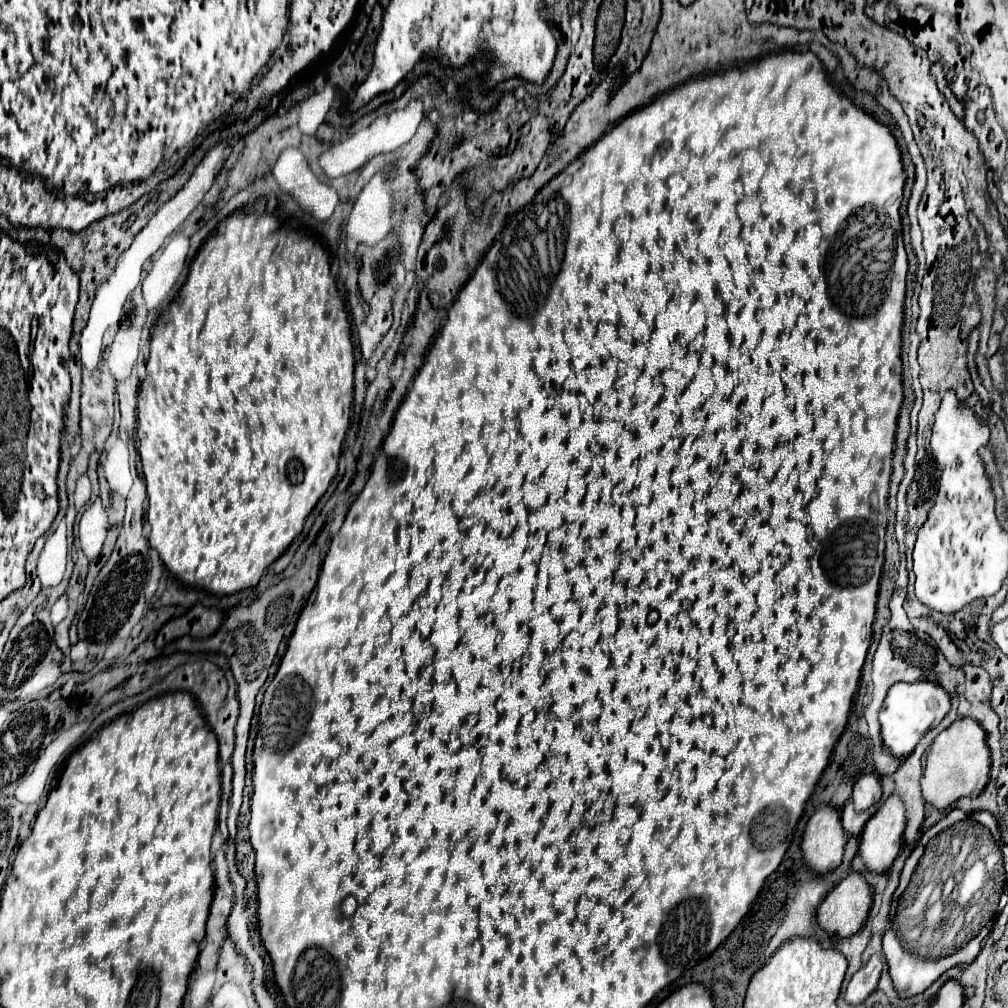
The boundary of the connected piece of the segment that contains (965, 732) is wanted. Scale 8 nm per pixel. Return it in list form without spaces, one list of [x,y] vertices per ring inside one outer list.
[[[964,717],[944,729],[926,753],[922,795],[936,809],[946,809],[960,797],[978,797],[990,779],[990,749],[980,723]]]

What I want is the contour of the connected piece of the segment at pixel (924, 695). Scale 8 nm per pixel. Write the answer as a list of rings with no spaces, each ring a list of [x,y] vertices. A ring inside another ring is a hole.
[[[916,681],[916,683],[894,683],[888,689],[884,705],[880,709],[882,741],[888,751],[896,757],[908,757],[918,741],[936,727],[950,709],[950,693],[936,681]]]

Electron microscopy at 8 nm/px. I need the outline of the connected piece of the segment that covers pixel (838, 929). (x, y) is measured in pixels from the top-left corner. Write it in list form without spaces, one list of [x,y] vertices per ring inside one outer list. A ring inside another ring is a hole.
[[[852,871],[818,907],[818,925],[836,937],[854,935],[866,921],[872,905],[872,889],[866,879]]]

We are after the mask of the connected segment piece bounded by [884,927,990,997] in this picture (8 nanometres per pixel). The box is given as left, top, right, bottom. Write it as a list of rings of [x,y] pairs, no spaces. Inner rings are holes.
[[[988,927],[984,931],[980,931],[980,935],[974,939],[974,941],[968,941],[964,947],[948,953],[948,955],[942,955],[938,959],[932,959],[932,961],[926,961],[922,955],[918,953],[910,953],[910,951],[902,951],[902,943],[898,941],[896,935],[888,935],[884,937],[884,955],[886,955],[886,961],[888,961],[888,967],[890,967],[890,977],[894,981],[894,987],[896,991],[900,993],[900,997],[910,997],[910,995],[916,995],[916,993],[922,993],[926,991],[946,969],[954,967],[956,963],[972,963],[972,957],[976,957],[980,953],[980,947],[982,947],[982,941],[986,935],[988,935]]]

